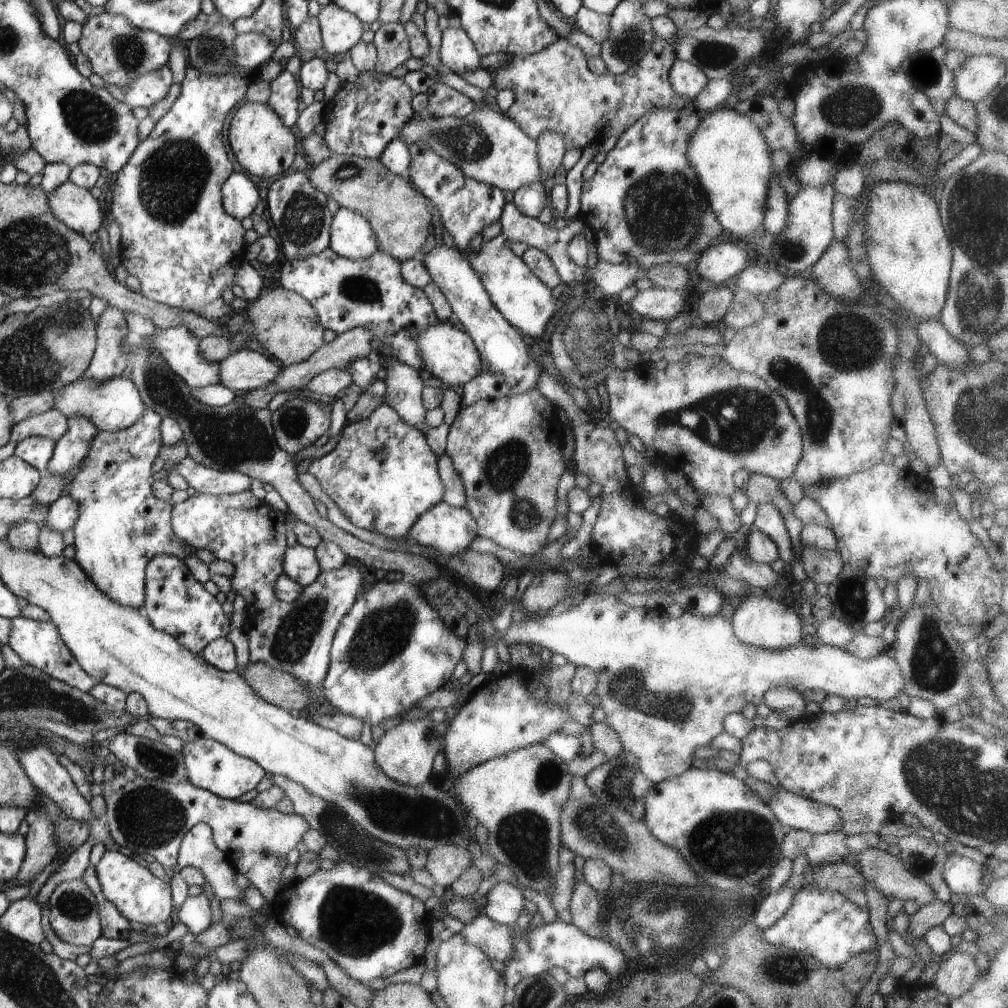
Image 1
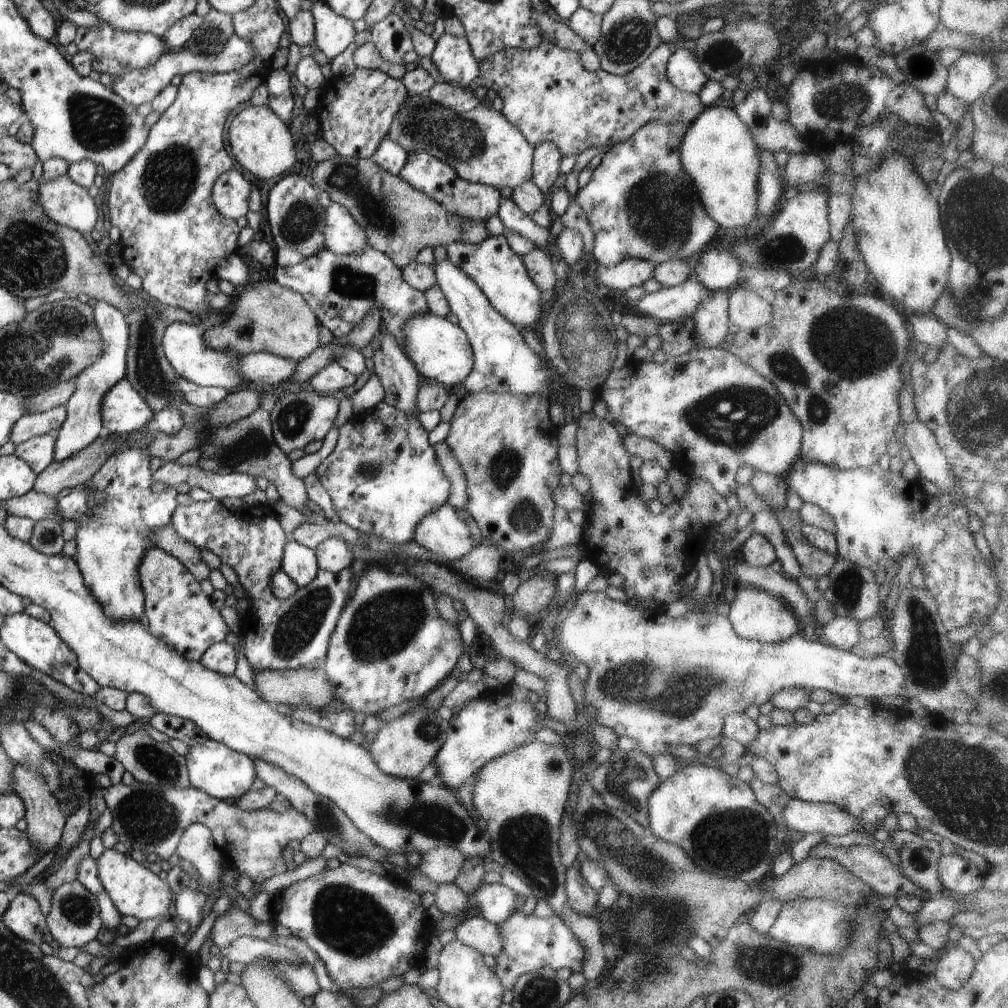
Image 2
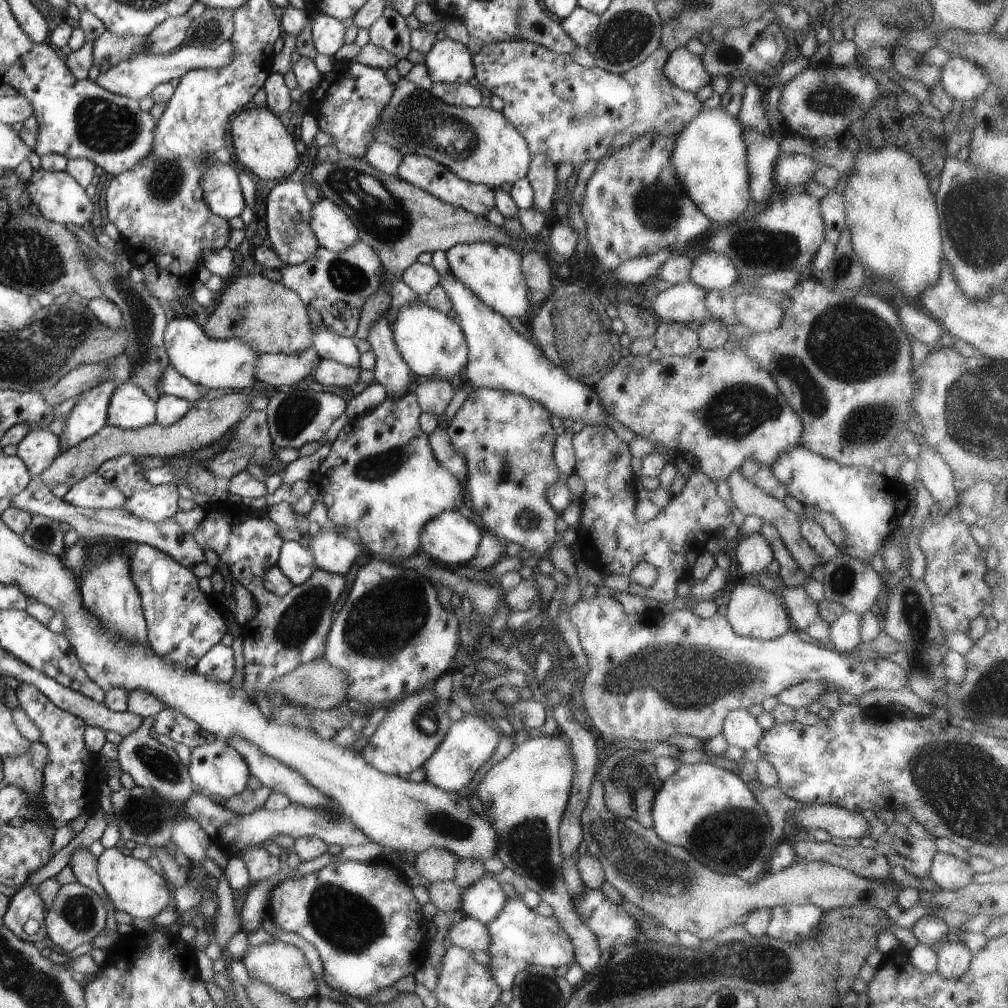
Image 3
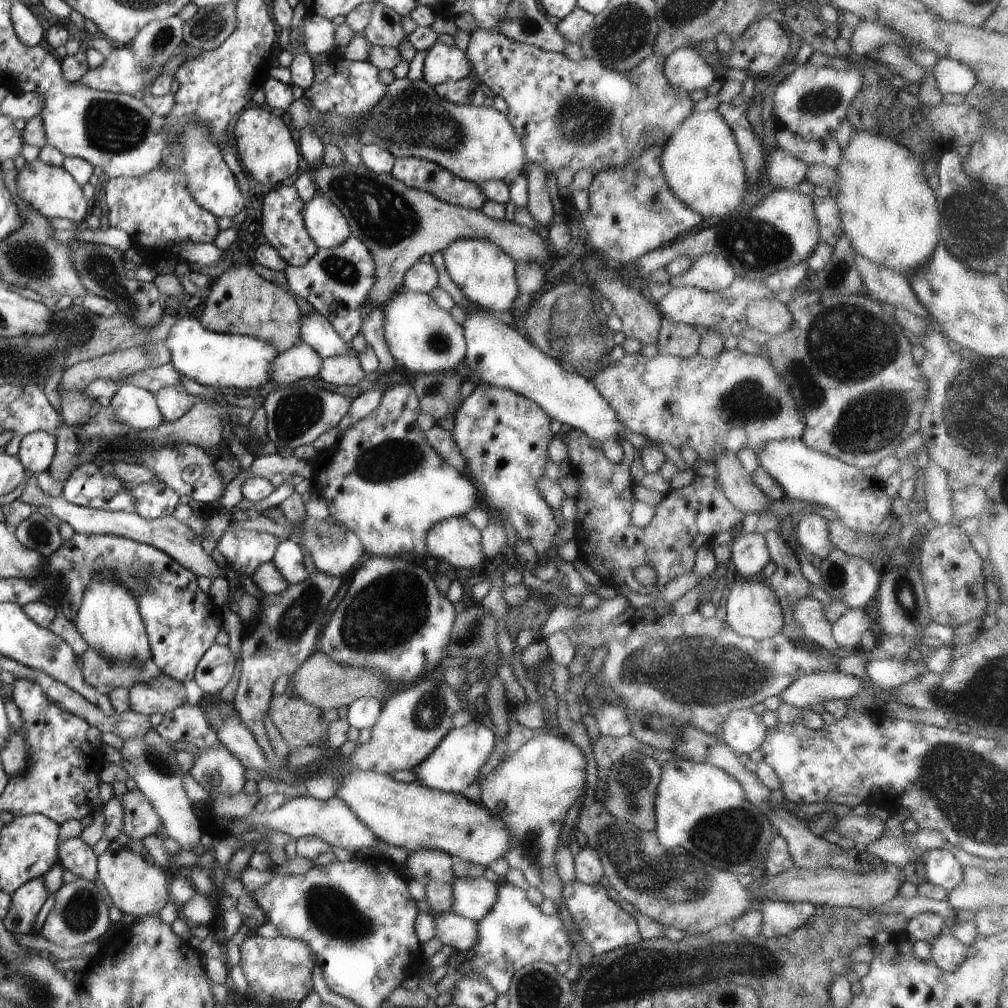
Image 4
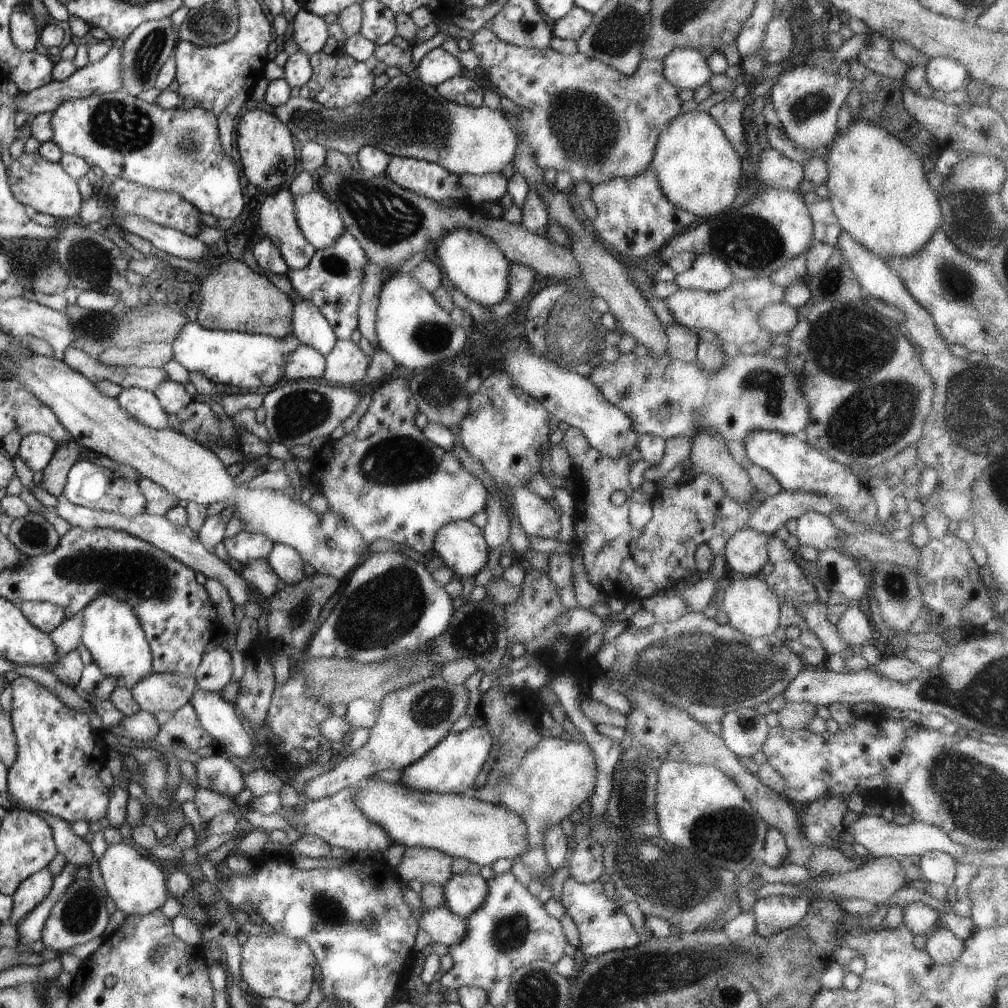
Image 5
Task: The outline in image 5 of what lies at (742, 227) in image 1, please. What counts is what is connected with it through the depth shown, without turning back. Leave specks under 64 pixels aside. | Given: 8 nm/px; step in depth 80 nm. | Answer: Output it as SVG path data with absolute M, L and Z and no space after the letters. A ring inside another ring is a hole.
M684 112L660 132L650 162L670 203L698 216L700 221L728 210L740 186L742 158L722 130L708 112Z

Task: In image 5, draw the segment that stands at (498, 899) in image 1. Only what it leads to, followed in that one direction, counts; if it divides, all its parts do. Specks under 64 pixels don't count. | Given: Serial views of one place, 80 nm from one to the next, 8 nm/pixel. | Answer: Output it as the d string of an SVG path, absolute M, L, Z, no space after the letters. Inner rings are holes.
M456 874L444 888L444 906L450 912L468 918L488 896L488 882L481 875Z

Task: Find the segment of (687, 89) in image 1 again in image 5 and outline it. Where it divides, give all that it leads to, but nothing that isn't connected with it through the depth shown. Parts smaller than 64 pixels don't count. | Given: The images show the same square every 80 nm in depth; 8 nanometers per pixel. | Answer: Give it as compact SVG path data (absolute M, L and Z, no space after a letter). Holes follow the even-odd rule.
M676 48L663 59L663 74L676 89L696 90L714 75L700 50Z

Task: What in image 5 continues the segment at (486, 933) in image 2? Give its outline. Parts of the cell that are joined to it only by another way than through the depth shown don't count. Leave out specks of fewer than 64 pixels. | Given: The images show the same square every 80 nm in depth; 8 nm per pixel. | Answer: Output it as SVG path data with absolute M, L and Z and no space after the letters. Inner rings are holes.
M444 905L428 909L426 913L422 913L418 922L419 928L430 936L432 943L440 943L448 947L462 942L468 928L466 918L453 914Z

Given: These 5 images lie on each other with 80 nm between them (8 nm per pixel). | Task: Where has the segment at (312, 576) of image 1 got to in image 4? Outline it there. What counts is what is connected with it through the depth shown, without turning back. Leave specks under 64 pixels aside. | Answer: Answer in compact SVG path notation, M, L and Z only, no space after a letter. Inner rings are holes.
M291 538L280 541L271 562L288 585L296 585L309 578L304 565L304 552Z

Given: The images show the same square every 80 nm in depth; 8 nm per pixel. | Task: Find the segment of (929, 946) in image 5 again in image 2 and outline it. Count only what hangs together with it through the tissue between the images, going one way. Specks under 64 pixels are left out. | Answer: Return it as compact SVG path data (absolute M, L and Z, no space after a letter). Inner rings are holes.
M951 943L938 955L938 958L938 964L936 964L932 976L948 990L956 991L958 988L962 988L974 974L975 959L969 951L957 944Z

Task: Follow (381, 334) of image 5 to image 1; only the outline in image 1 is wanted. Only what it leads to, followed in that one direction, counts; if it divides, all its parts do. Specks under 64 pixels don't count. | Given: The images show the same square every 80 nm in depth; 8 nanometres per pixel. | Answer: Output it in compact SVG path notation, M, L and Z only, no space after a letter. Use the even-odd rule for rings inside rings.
M448 321L436 322L424 328L418 336L418 348L424 369L446 386L452 387L454 384L462 386L482 372L482 358L476 351L472 338L466 332L451 326Z

